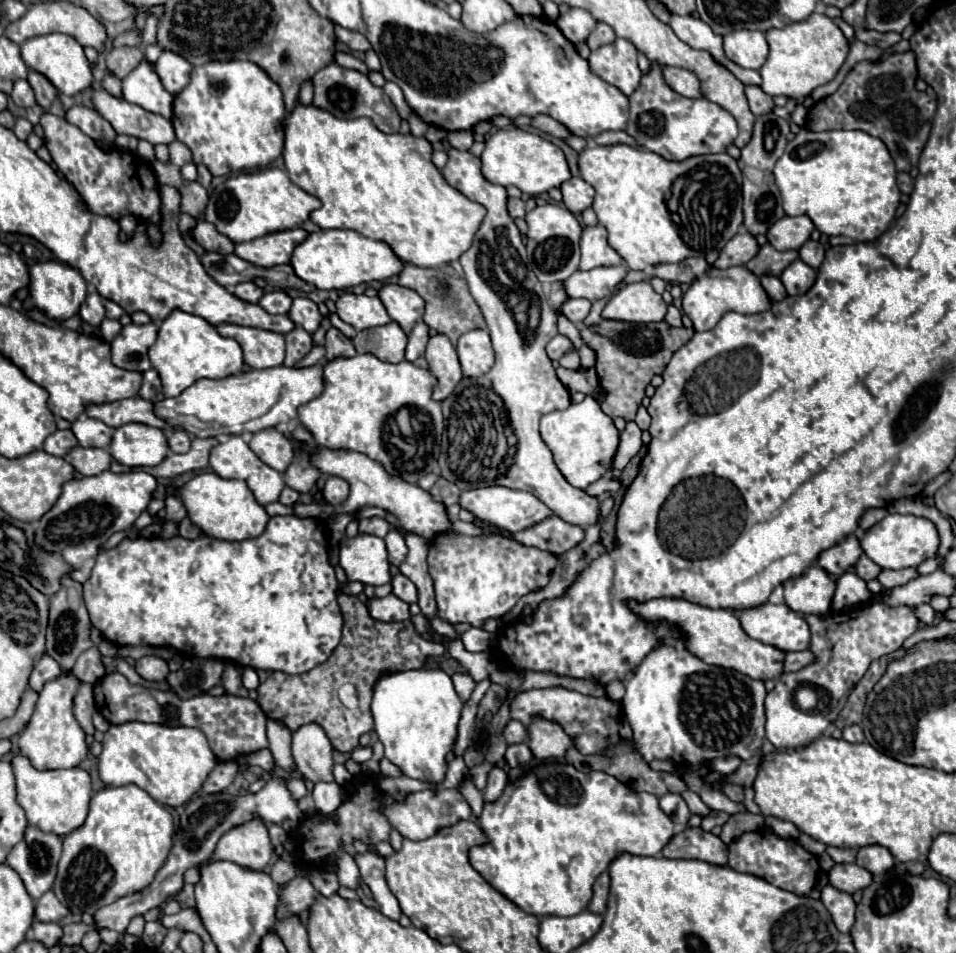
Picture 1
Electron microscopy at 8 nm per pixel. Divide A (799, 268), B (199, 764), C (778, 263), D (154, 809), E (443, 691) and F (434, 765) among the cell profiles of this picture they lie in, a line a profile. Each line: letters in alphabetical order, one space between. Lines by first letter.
A
B
C
D
E F

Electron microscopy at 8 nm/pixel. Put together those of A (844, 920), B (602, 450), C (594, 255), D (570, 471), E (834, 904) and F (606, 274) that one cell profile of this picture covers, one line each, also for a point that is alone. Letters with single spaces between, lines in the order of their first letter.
A E
B D
C
F

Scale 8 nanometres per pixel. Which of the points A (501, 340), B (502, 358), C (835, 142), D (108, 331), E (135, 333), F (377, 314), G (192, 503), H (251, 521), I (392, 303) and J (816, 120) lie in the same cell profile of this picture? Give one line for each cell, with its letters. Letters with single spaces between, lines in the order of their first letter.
A B
C
D
E
F
G H
I
J

